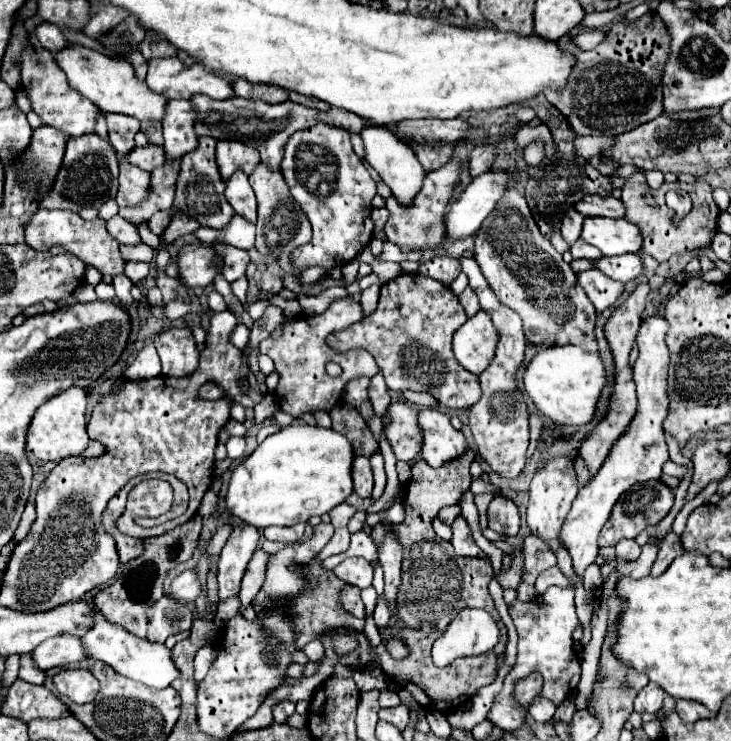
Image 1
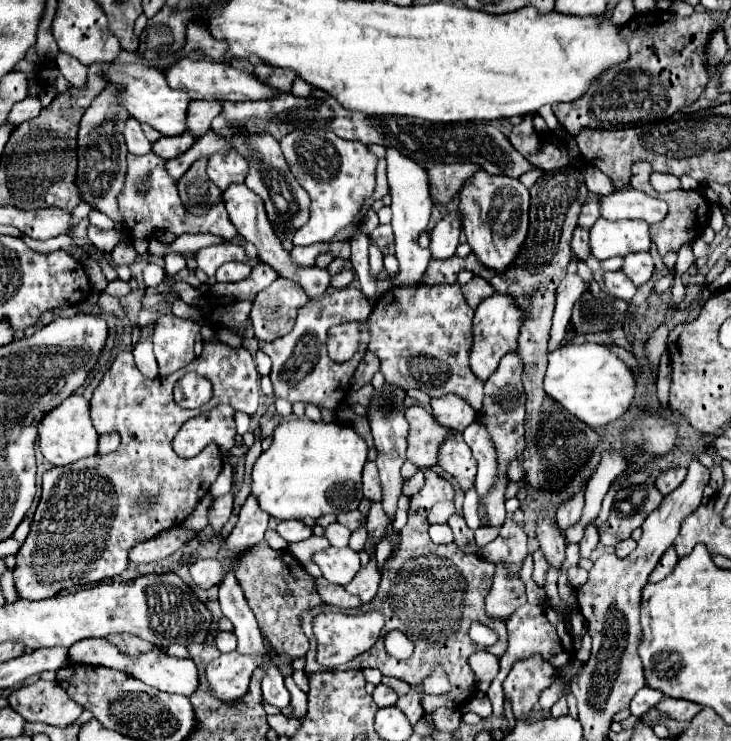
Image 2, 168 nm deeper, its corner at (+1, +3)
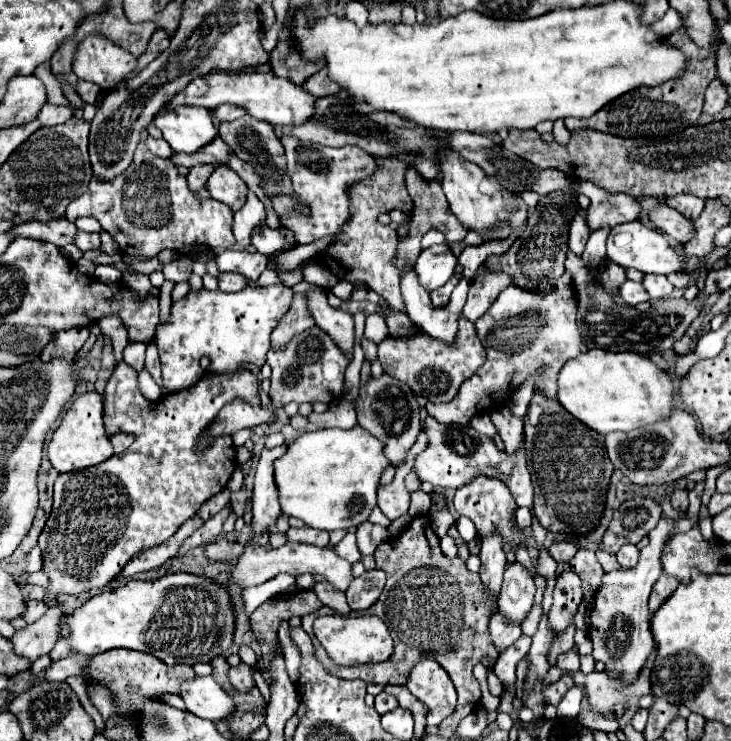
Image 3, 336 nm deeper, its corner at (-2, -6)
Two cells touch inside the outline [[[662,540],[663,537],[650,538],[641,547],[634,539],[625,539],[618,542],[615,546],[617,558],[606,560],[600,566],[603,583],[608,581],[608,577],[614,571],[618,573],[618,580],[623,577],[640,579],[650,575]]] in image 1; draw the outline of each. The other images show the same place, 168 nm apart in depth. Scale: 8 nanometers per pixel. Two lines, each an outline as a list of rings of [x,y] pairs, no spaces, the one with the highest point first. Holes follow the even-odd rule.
[[[659,537],[657,539],[650,538],[646,544],[641,546],[640,557],[634,561],[626,561],[617,558],[613,560],[606,560],[604,564],[600,566],[603,583],[608,581],[608,577],[610,577],[610,574],[614,571],[618,573],[618,580],[623,577],[640,579],[650,575],[662,540],[663,537]]]
[[[625,539],[616,544],[615,551],[617,559],[634,561],[640,557],[641,547],[634,539]]]

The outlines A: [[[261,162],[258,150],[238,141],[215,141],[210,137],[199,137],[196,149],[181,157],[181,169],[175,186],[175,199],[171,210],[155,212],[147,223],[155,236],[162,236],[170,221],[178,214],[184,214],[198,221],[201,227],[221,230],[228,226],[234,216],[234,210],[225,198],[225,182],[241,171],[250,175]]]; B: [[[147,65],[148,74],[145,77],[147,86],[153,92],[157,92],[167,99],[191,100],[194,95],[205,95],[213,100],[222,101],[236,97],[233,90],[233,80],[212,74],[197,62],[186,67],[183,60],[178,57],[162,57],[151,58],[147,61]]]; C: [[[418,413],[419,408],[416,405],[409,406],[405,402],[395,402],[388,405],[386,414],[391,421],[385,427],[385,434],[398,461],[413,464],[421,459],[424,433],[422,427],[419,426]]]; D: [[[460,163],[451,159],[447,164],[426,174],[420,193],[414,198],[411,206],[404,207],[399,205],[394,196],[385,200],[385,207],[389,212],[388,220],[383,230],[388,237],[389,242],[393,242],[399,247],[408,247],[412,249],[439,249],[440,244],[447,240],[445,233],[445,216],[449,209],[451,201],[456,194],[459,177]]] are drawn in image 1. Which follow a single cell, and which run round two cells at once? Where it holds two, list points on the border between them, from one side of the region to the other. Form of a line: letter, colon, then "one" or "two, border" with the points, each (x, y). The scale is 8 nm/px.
A: two, border (217, 141), (214, 160), (219, 176), (224, 183)
B: one
C: one
D: one

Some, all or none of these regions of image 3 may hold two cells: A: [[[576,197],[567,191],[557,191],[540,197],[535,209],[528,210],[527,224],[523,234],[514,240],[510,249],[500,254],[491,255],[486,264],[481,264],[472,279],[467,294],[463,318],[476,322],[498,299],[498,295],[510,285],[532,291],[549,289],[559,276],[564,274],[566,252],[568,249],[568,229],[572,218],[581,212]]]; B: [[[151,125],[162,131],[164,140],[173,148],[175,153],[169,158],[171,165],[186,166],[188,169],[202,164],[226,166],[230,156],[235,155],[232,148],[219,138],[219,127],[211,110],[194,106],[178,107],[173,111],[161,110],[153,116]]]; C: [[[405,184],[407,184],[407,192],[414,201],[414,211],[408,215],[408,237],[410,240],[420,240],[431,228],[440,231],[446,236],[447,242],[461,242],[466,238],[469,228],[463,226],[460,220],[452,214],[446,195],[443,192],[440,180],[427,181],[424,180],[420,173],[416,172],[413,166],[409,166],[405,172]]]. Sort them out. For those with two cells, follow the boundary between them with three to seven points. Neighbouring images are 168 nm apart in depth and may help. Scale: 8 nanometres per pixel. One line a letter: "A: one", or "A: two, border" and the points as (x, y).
A: two, border (486, 264), (492, 270), (505, 271), (513, 284)
B: two, border (218, 137), (216, 136), (209, 143), (192, 153), (175, 153)
C: one

